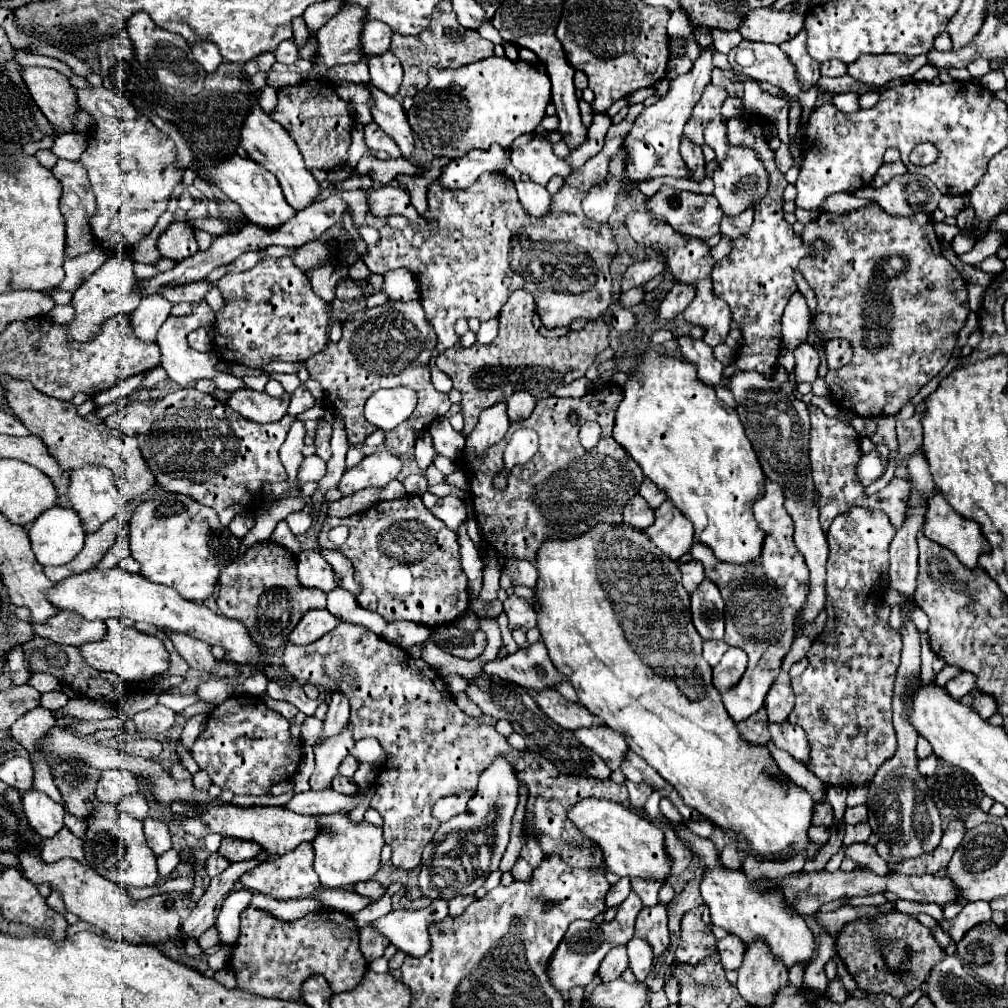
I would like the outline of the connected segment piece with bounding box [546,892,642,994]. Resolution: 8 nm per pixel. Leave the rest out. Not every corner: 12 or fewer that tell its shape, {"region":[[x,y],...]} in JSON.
{"region":[[636,892],[612,922],[574,920],[548,960],[560,994],[588,986],[610,948],[630,942]]}

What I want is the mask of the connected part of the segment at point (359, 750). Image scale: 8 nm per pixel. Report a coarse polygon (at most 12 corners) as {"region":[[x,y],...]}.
{"region":[[362,738],[350,752],[358,762],[382,764],[384,748],[374,738]]}

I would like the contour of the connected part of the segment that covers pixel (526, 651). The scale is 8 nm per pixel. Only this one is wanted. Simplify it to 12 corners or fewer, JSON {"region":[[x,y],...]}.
{"region":[[542,640],[482,664],[530,694],[566,680]]}

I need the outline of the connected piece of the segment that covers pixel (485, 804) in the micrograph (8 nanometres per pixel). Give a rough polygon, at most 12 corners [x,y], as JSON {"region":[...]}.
{"region":[[498,754],[448,830],[492,834],[498,868],[518,804],[518,776]]}

